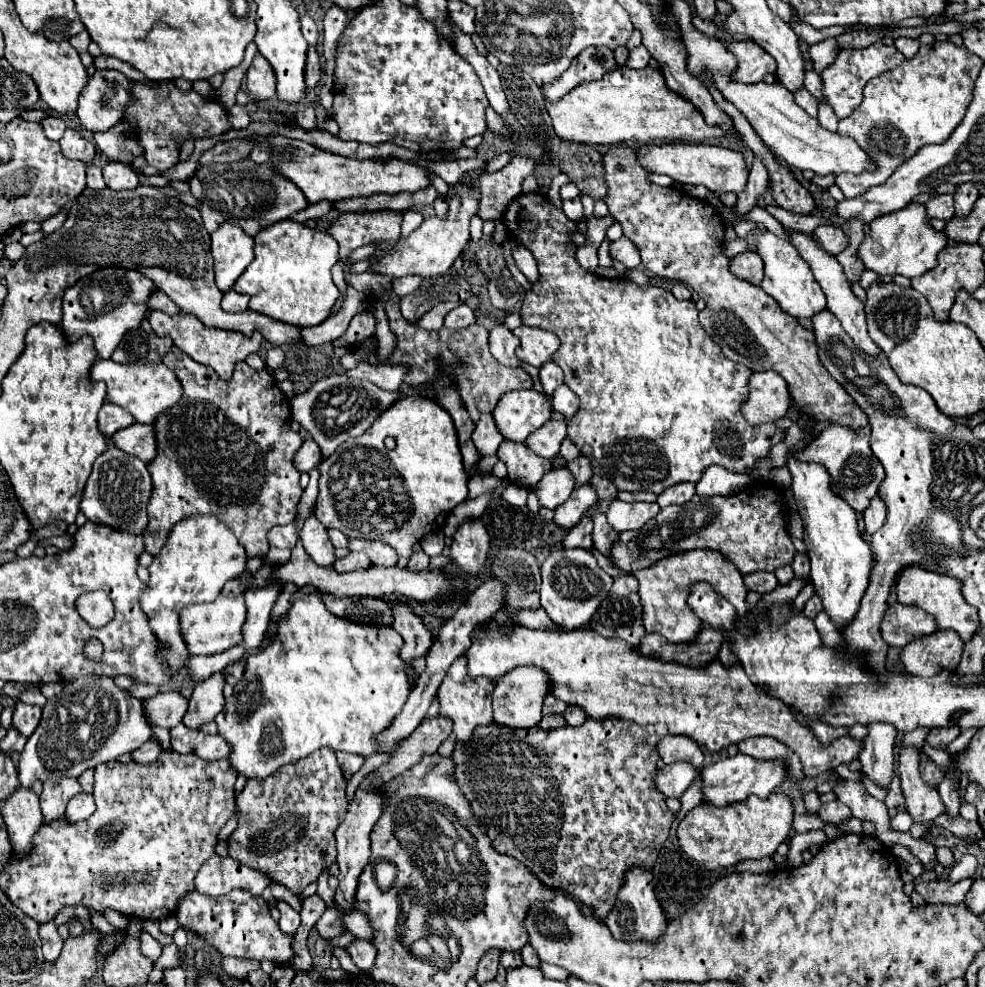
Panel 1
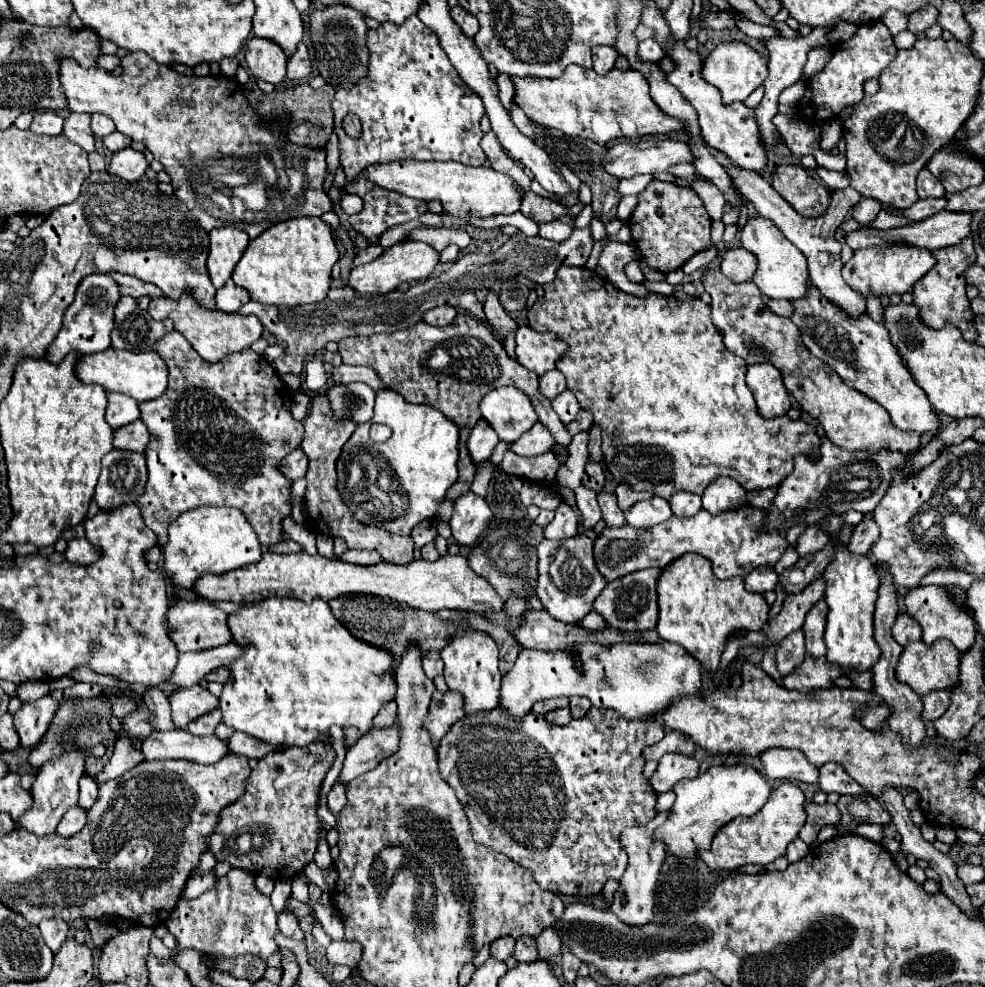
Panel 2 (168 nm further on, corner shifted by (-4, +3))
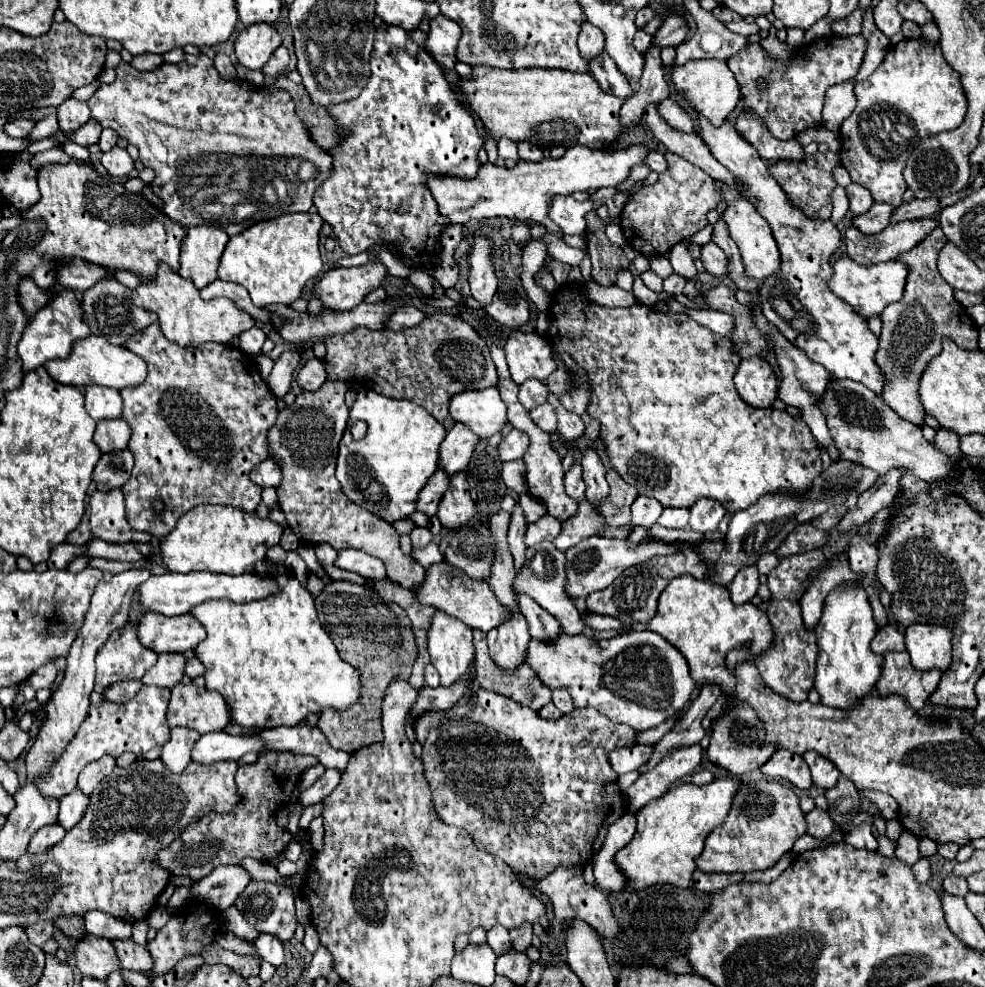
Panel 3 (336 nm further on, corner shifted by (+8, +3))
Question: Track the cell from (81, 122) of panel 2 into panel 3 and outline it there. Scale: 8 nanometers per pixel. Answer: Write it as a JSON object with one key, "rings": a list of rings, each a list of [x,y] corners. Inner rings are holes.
{"rings":[[[67,99],[65,103],[61,103],[57,107],[57,119],[59,119],[59,129],[63,133],[73,133],[81,125],[87,123],[89,107],[87,107],[87,103],[81,103],[81,101],[75,101],[75,99]]]}

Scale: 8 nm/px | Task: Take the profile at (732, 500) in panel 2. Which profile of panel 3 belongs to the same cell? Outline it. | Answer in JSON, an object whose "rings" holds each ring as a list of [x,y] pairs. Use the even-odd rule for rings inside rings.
{"rings":[[[699,499],[699,501],[691,507],[689,527],[691,527],[693,531],[699,531],[699,533],[715,531],[723,515],[725,515],[725,507],[721,507],[721,503],[713,501],[713,499]]]}

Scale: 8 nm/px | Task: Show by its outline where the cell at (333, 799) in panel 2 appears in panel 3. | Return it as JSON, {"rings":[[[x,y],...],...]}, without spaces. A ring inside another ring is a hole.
{"rings":[[[315,803],[315,805],[305,807],[305,811],[303,811],[303,815],[301,815],[301,821],[299,821],[299,827],[301,827],[301,829],[307,829],[309,823],[311,823],[315,817],[321,815],[321,809],[323,809],[321,803]]]}

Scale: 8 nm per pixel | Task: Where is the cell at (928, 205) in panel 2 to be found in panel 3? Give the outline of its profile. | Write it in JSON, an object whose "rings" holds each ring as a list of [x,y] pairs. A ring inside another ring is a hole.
{"rings":[[[875,203],[865,215],[861,217],[855,217],[853,219],[853,225],[863,231],[865,235],[875,235],[875,233],[881,233],[887,225],[889,225],[889,215],[895,211],[897,207],[895,205],[889,205],[889,203]]]}

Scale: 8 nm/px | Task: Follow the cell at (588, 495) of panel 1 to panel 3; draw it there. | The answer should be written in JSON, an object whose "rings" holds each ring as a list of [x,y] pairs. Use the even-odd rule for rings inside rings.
{"rings":[[[543,515],[539,521],[535,521],[535,523],[531,523],[527,527],[525,543],[527,545],[535,545],[535,543],[541,543],[545,539],[553,541],[559,533],[561,533],[561,521],[553,519],[551,515]]]}

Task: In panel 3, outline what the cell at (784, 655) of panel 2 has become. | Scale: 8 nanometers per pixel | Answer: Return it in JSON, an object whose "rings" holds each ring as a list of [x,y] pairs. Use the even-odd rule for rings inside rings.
{"rings":[[[819,549],[791,555],[781,559],[779,567],[773,569],[767,577],[767,585],[771,589],[773,601],[767,607],[767,617],[773,627],[773,647],[763,651],[757,659],[753,659],[755,667],[759,669],[759,675],[763,677],[769,687],[773,687],[775,693],[789,697],[791,701],[805,701],[809,695],[809,689],[813,687],[815,679],[815,657],[817,657],[817,637],[813,631],[807,631],[801,621],[801,607],[799,599],[807,589],[807,575],[811,569],[819,567],[823,563],[825,555]]]}

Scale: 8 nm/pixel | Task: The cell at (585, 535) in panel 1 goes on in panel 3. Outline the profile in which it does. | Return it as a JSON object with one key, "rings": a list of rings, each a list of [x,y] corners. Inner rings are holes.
{"rings":[[[575,463],[567,473],[565,473],[565,493],[575,499],[577,503],[581,503],[585,499],[585,483],[581,477],[581,465]]]}

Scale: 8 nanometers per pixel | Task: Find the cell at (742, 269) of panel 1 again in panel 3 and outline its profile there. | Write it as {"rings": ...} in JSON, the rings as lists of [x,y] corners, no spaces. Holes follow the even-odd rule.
{"rings":[[[715,243],[703,245],[701,261],[703,261],[707,273],[711,273],[715,277],[727,277],[729,275],[729,259]]]}

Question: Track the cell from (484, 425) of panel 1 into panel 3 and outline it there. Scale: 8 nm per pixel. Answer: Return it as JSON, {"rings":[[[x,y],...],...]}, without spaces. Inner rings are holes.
{"rings":[[[455,423],[453,429],[447,431],[445,441],[441,443],[441,459],[439,467],[449,471],[449,475],[457,471],[465,471],[469,467],[469,461],[473,457],[473,451],[479,443],[479,437],[469,431],[469,427]]]}

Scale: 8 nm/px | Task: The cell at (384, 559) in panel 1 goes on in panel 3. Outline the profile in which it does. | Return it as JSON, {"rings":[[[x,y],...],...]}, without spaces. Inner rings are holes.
{"rings":[[[325,381],[317,391],[303,391],[295,403],[281,409],[277,423],[269,431],[271,457],[283,469],[283,481],[277,487],[279,505],[287,517],[293,533],[307,543],[329,543],[337,551],[361,549],[373,557],[379,557],[387,569],[387,577],[405,589],[419,585],[425,577],[425,569],[399,549],[399,533],[393,525],[377,519],[367,509],[351,503],[335,479],[337,447],[347,429],[349,407],[345,405],[345,393],[351,389],[347,381]]]}

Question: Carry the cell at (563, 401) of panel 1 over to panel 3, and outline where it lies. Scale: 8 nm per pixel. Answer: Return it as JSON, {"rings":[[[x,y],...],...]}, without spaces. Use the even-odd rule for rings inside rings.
{"rings":[[[543,403],[543,405],[535,407],[531,411],[531,417],[547,433],[551,433],[551,431],[557,429],[557,413],[553,411],[553,405],[551,403]]]}

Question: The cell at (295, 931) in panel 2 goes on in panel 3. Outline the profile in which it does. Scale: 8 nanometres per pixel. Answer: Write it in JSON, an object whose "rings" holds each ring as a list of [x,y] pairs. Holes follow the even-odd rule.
{"rings":[[[261,933],[255,943],[253,943],[261,955],[263,961],[269,961],[271,965],[279,967],[283,963],[283,941],[279,941],[275,935],[269,933]]]}

